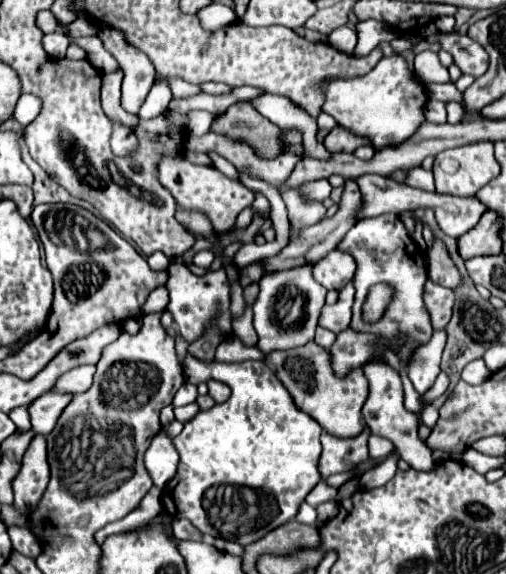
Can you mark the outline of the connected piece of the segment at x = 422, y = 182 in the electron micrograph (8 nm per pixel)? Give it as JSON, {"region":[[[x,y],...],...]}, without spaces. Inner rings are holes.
{"region":[[[420,166],[408,170],[406,184],[408,184],[408,186],[414,186],[414,188],[420,188],[420,190],[426,190],[426,192],[434,192],[432,172],[430,172],[430,170],[422,170]]]}

